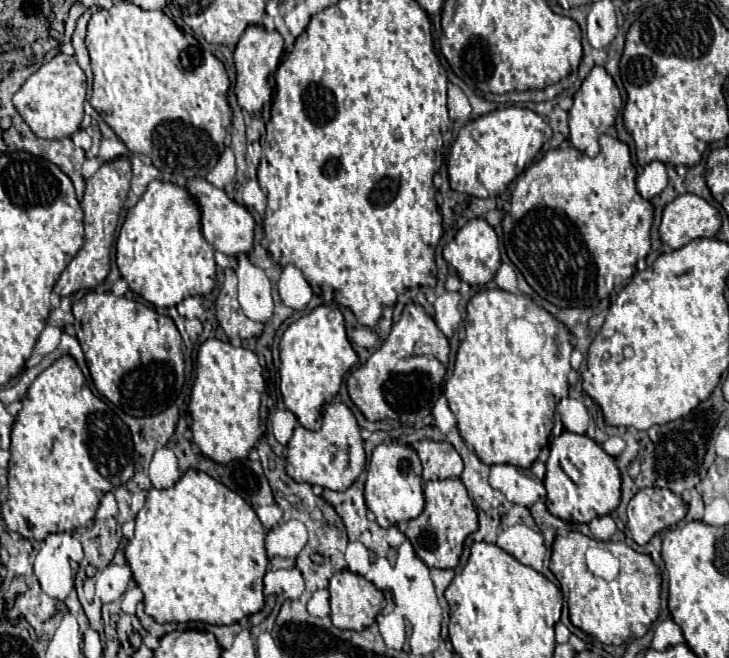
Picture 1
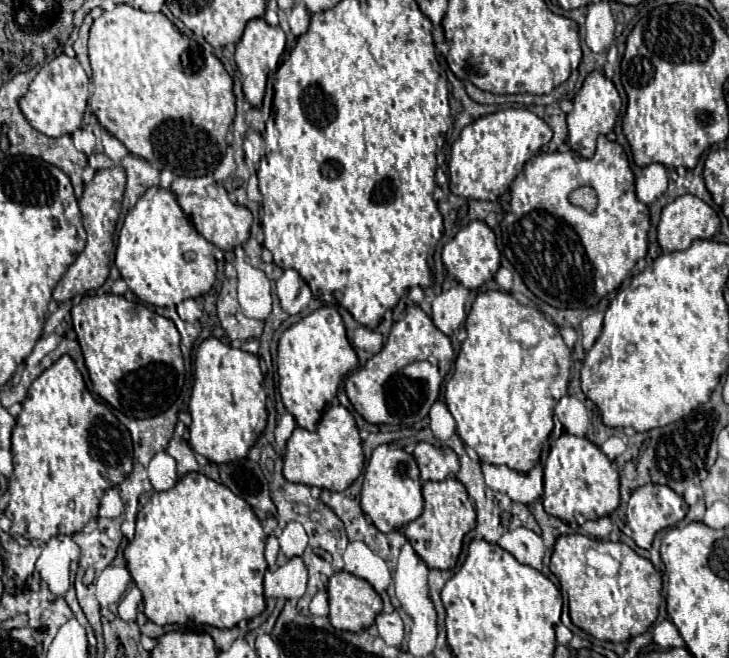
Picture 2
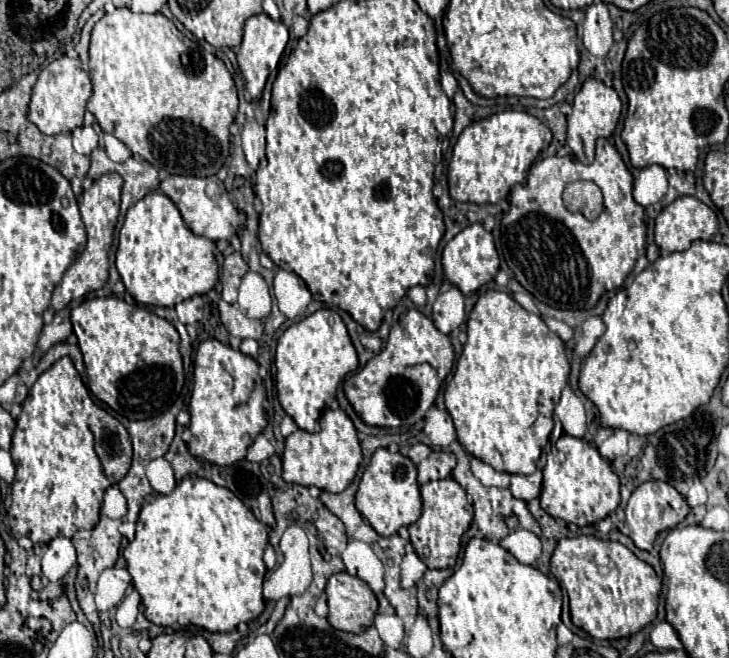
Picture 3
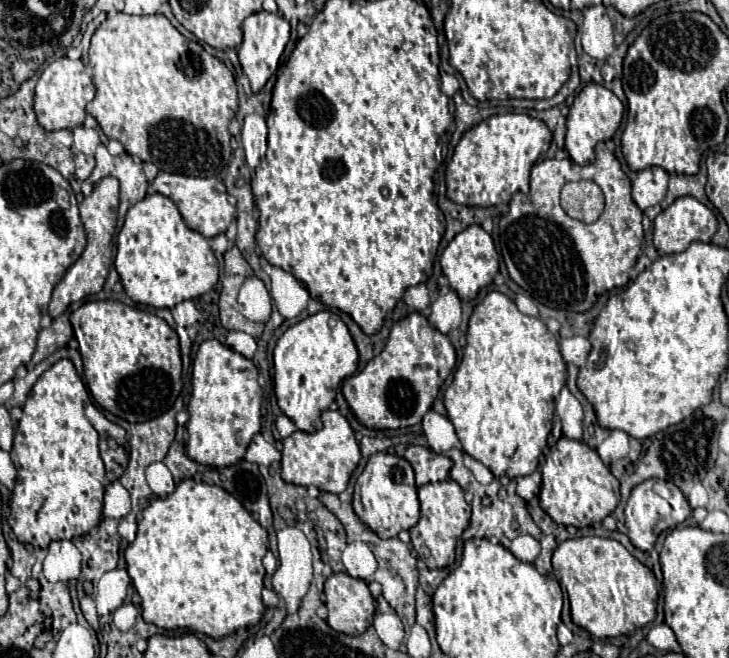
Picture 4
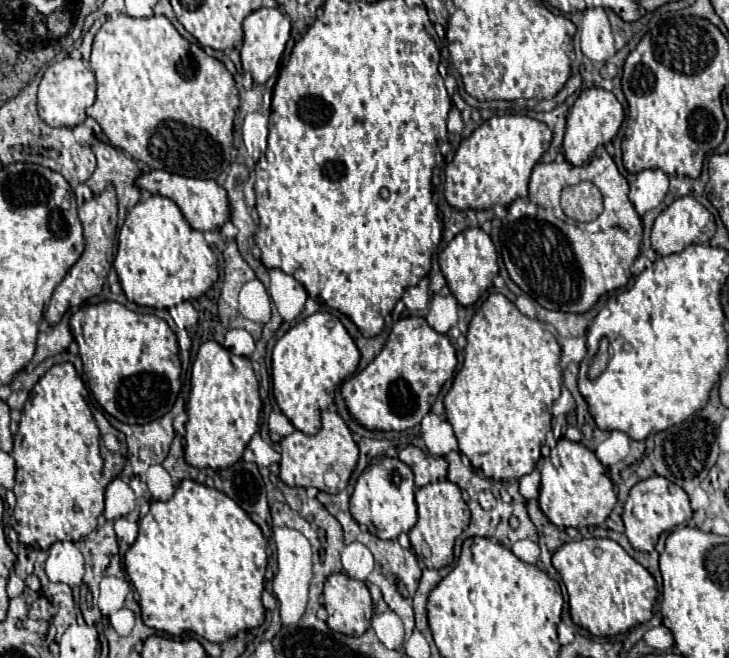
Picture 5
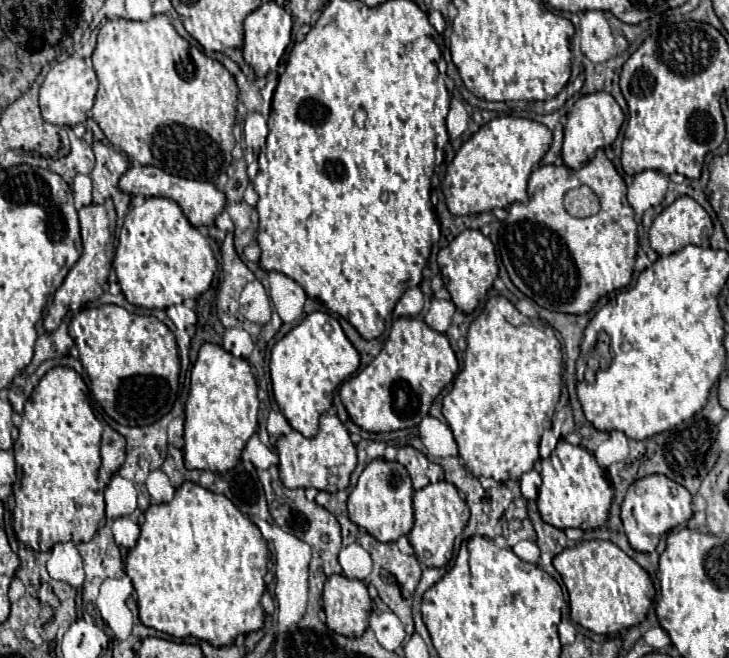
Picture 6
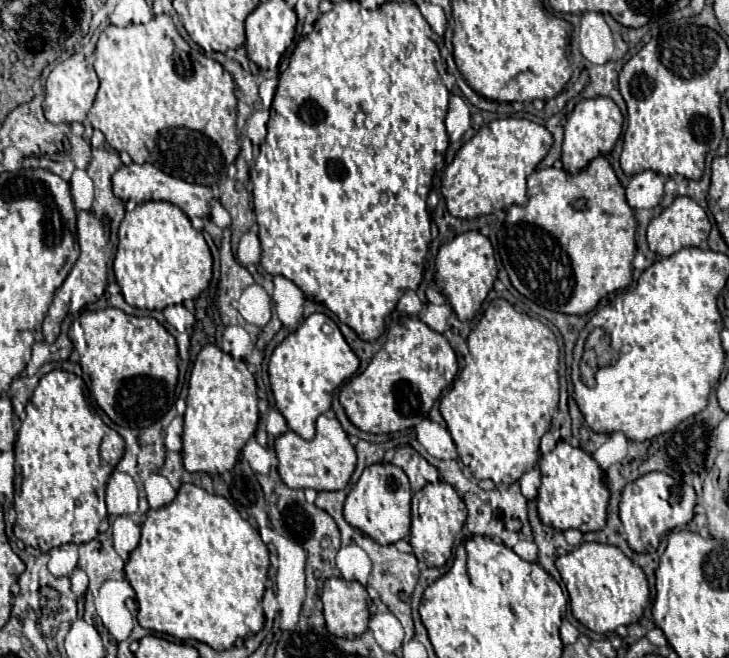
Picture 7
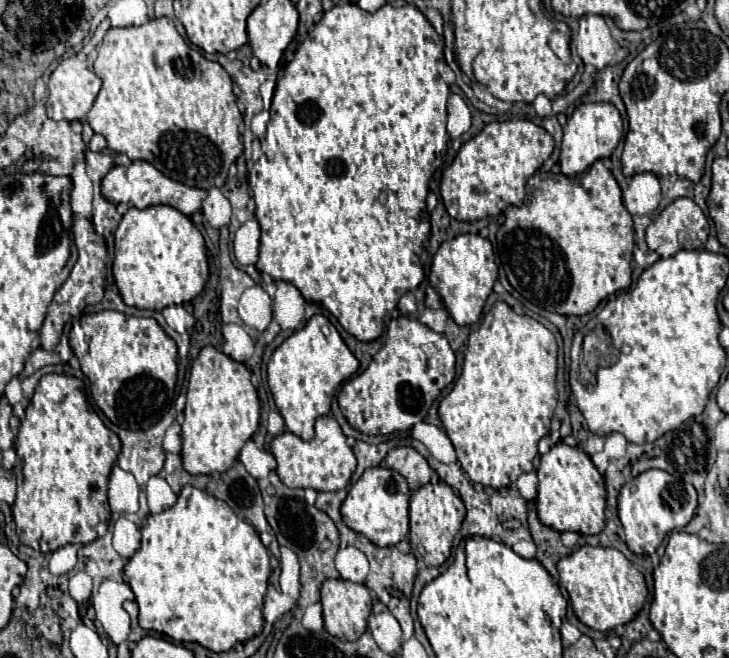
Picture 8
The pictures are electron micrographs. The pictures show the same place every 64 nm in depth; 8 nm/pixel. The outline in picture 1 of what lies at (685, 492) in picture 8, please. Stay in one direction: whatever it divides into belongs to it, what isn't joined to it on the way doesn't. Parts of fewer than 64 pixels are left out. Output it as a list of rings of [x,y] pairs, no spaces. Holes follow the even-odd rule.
[[[642,488],[636,492],[636,496],[628,504],[628,524],[626,526],[632,532],[632,540],[638,546],[646,546],[656,532],[676,526],[686,516],[686,510],[688,506],[684,504],[684,500],[668,488]]]

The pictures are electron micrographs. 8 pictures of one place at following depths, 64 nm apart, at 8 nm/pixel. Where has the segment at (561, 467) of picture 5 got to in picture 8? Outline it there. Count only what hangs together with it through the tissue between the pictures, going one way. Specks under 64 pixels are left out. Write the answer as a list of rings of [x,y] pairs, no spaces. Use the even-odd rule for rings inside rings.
[[[558,442],[540,458],[536,510],[540,522],[558,532],[570,530],[578,534],[598,534],[604,528],[606,524],[604,478],[596,470],[586,452],[572,448],[564,442]]]

